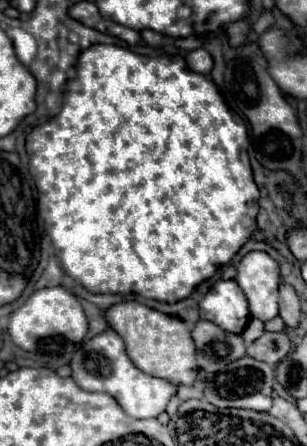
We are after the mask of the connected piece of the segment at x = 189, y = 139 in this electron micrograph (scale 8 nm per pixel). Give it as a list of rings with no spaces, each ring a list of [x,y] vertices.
[[[92,45],[80,53],[76,63],[76,77],[66,83],[62,103],[62,111],[54,117],[54,121],[36,127],[28,135],[26,147],[32,151],[30,173],[36,181],[38,211],[44,219],[44,227],[52,239],[64,271],[90,293],[136,293],[156,301],[176,303],[186,299],[196,289],[196,285],[210,279],[220,265],[226,265],[256,231],[260,195],[250,167],[250,141],[246,123],[238,113],[228,109],[212,79],[190,71],[182,57],[144,57],[116,45]]]

